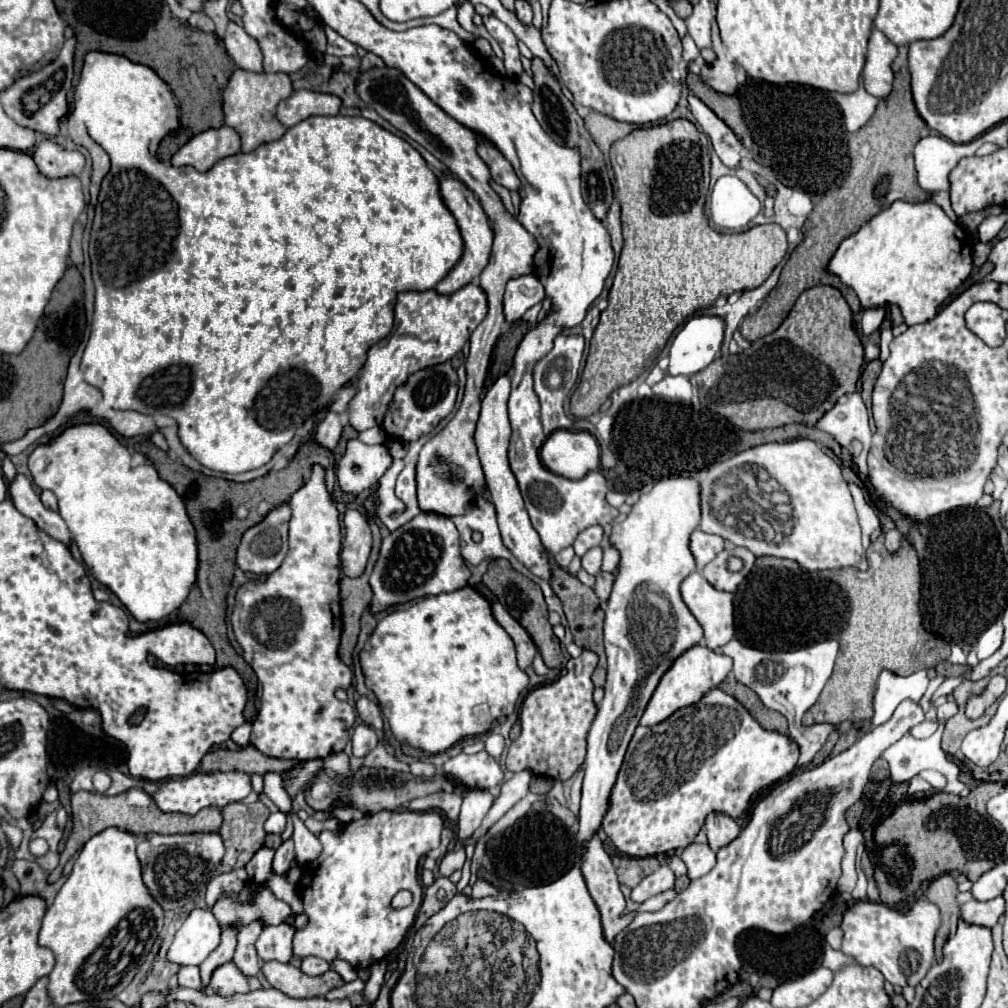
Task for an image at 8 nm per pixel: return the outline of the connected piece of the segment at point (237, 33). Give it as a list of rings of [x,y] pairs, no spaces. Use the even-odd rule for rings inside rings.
[[[228,22],[224,34],[224,46],[238,68],[250,72],[262,72],[262,50],[258,46],[258,40],[250,38],[250,34],[246,34],[242,26]]]

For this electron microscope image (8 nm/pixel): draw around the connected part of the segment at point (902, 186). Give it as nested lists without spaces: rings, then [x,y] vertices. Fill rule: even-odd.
[[[690,74],[688,88],[702,102],[706,102],[706,106],[716,110],[718,118],[722,118],[736,132],[736,136],[760,164],[776,172],[776,178],[782,184],[802,188],[814,202],[814,212],[804,224],[804,238],[810,240],[802,242],[800,246],[804,256],[794,258],[792,254],[788,258],[776,290],[772,290],[768,296],[768,304],[760,306],[760,312],[764,314],[756,312],[754,318],[748,318],[748,322],[744,318],[740,326],[742,336],[754,342],[764,334],[774,332],[782,324],[796,298],[804,290],[820,284],[844,288],[836,276],[826,272],[826,264],[846,234],[858,232],[864,222],[868,222],[874,214],[882,212],[896,200],[918,202],[920,188],[914,178],[912,152],[914,144],[920,138],[932,134],[932,130],[918,114],[912,100],[910,82],[904,78],[900,78],[900,88],[896,88],[890,98],[882,98],[878,102],[874,118],[870,118],[870,122],[854,134],[844,128],[842,116],[836,112],[834,98],[828,92],[810,86],[776,86],[758,82],[742,86],[736,96],[726,96],[708,88],[702,80],[696,78],[696,74]]]

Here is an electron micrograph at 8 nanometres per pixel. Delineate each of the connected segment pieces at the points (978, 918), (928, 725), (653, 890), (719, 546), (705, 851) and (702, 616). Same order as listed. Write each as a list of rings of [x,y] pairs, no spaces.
[[[1002,896],[992,898],[990,902],[978,902],[978,900],[970,900],[962,906],[962,918],[972,922],[972,924],[980,924],[980,926],[988,926],[992,928],[998,918],[1006,912],[1006,902]]]
[[[924,720],[922,724],[914,726],[914,728],[910,730],[910,734],[912,734],[914,738],[928,738],[928,736],[934,734],[936,726],[938,726],[938,722],[928,722],[928,720]]]
[[[662,864],[654,874],[646,876],[646,878],[632,890],[632,896],[630,896],[630,898],[632,898],[634,902],[642,904],[642,902],[648,900],[650,896],[660,894],[660,892],[664,892],[664,890],[668,890],[668,888],[674,888],[674,882],[676,882],[674,872],[672,872],[666,864]]]
[[[694,530],[690,536],[690,550],[696,558],[698,570],[702,570],[710,560],[716,558],[718,552],[724,550],[724,538],[718,534],[706,534],[702,530]]]
[[[692,842],[684,850],[678,850],[676,854],[688,866],[688,878],[690,880],[696,880],[696,878],[708,874],[716,862],[716,854],[710,850],[708,844]]]
[[[692,572],[680,586],[682,598],[694,618],[704,628],[704,644],[716,650],[730,642],[734,630],[734,596],[722,590],[714,590],[702,574]]]

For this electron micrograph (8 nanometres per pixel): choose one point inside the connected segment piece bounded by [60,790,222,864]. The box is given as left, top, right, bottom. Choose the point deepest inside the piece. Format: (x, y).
(91, 813)

